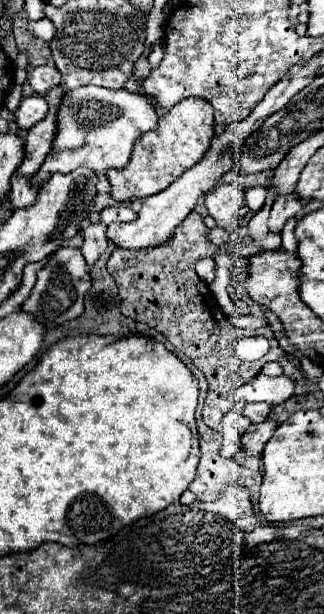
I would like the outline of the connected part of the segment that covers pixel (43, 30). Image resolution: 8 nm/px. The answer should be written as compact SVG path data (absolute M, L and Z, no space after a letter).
M40 18L36 22L28 20L26 22L26 30L32 32L34 36L38 36L40 40L44 40L44 44L50 44L52 38L54 38L54 34L56 34L56 28L54 28L54 24L52 24L50 18Z

